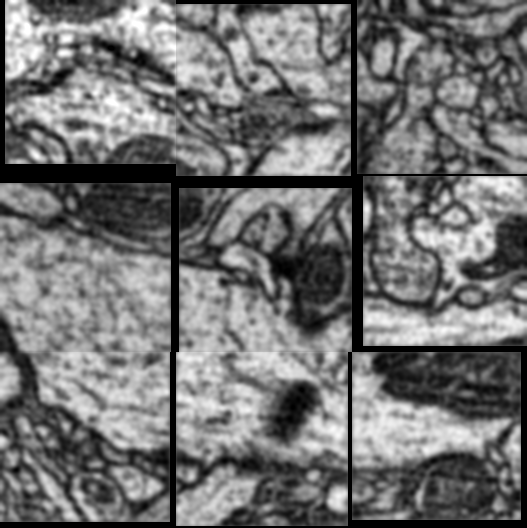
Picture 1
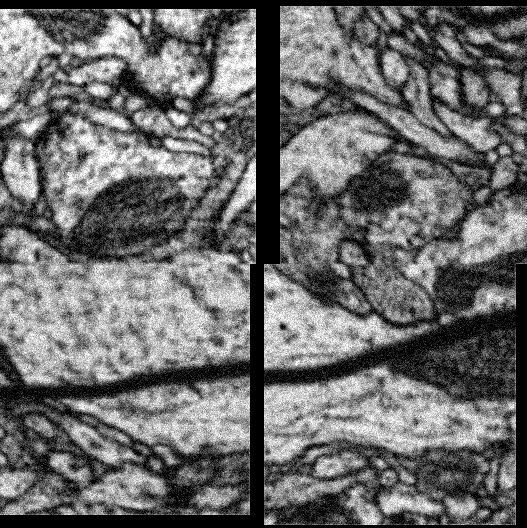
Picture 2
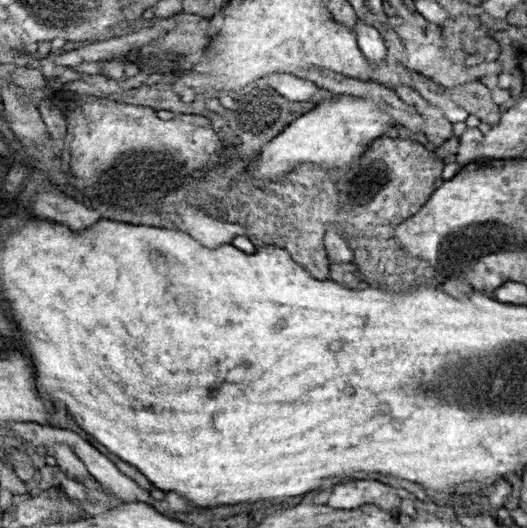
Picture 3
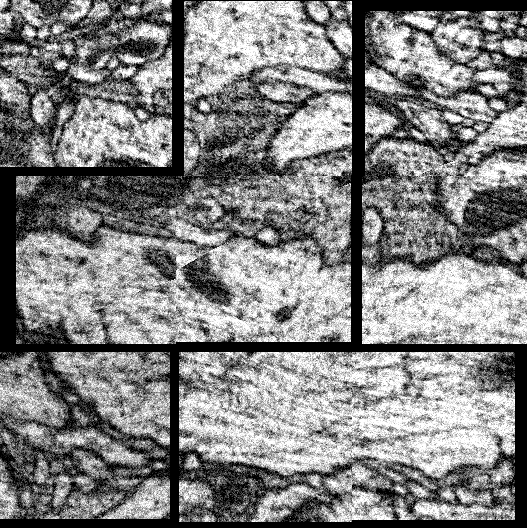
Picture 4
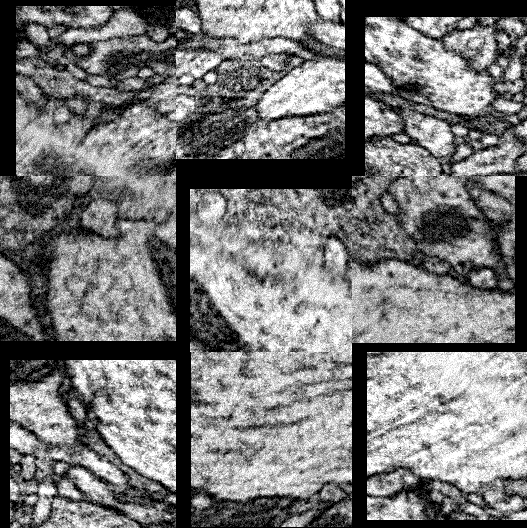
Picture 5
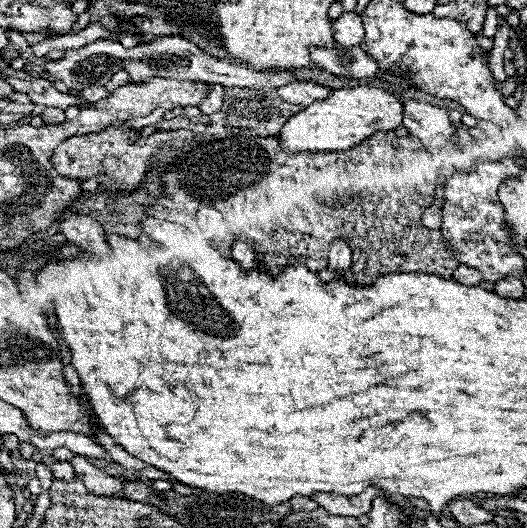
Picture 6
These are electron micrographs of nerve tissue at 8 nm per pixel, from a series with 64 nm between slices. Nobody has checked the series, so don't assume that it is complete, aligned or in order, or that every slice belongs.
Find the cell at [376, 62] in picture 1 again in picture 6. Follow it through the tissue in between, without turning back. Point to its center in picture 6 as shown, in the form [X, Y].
[347, 30]

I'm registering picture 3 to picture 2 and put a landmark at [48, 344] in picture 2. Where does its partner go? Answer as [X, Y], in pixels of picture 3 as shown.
[62, 322]

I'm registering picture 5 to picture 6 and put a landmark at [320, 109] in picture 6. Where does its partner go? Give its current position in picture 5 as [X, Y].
[299, 74]

